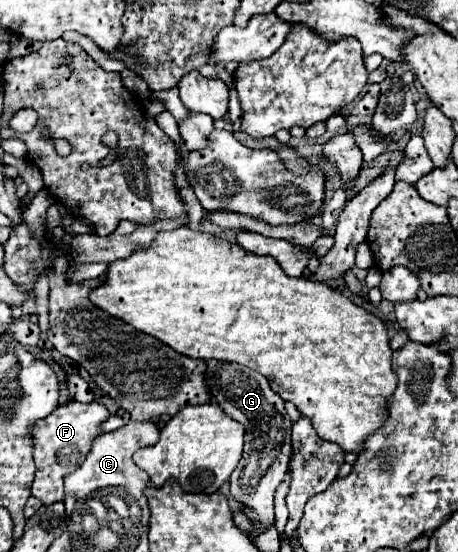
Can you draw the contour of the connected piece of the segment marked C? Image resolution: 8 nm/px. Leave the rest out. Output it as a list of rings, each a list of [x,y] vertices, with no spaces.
[[[129,422],[123,428],[119,428],[117,432],[97,436],[93,442],[93,448],[87,454],[81,468],[77,472],[65,476],[65,508],[67,508],[67,512],[75,512],[75,504],[79,500],[85,500],[95,490],[109,488],[109,486],[123,486],[123,488],[127,488],[127,492],[131,492],[131,496],[137,500],[137,504],[147,514],[147,508],[145,508],[147,500],[143,496],[143,488],[149,484],[149,476],[133,462],[133,454],[139,448],[157,444],[157,440],[159,440],[159,428],[153,422]]]

